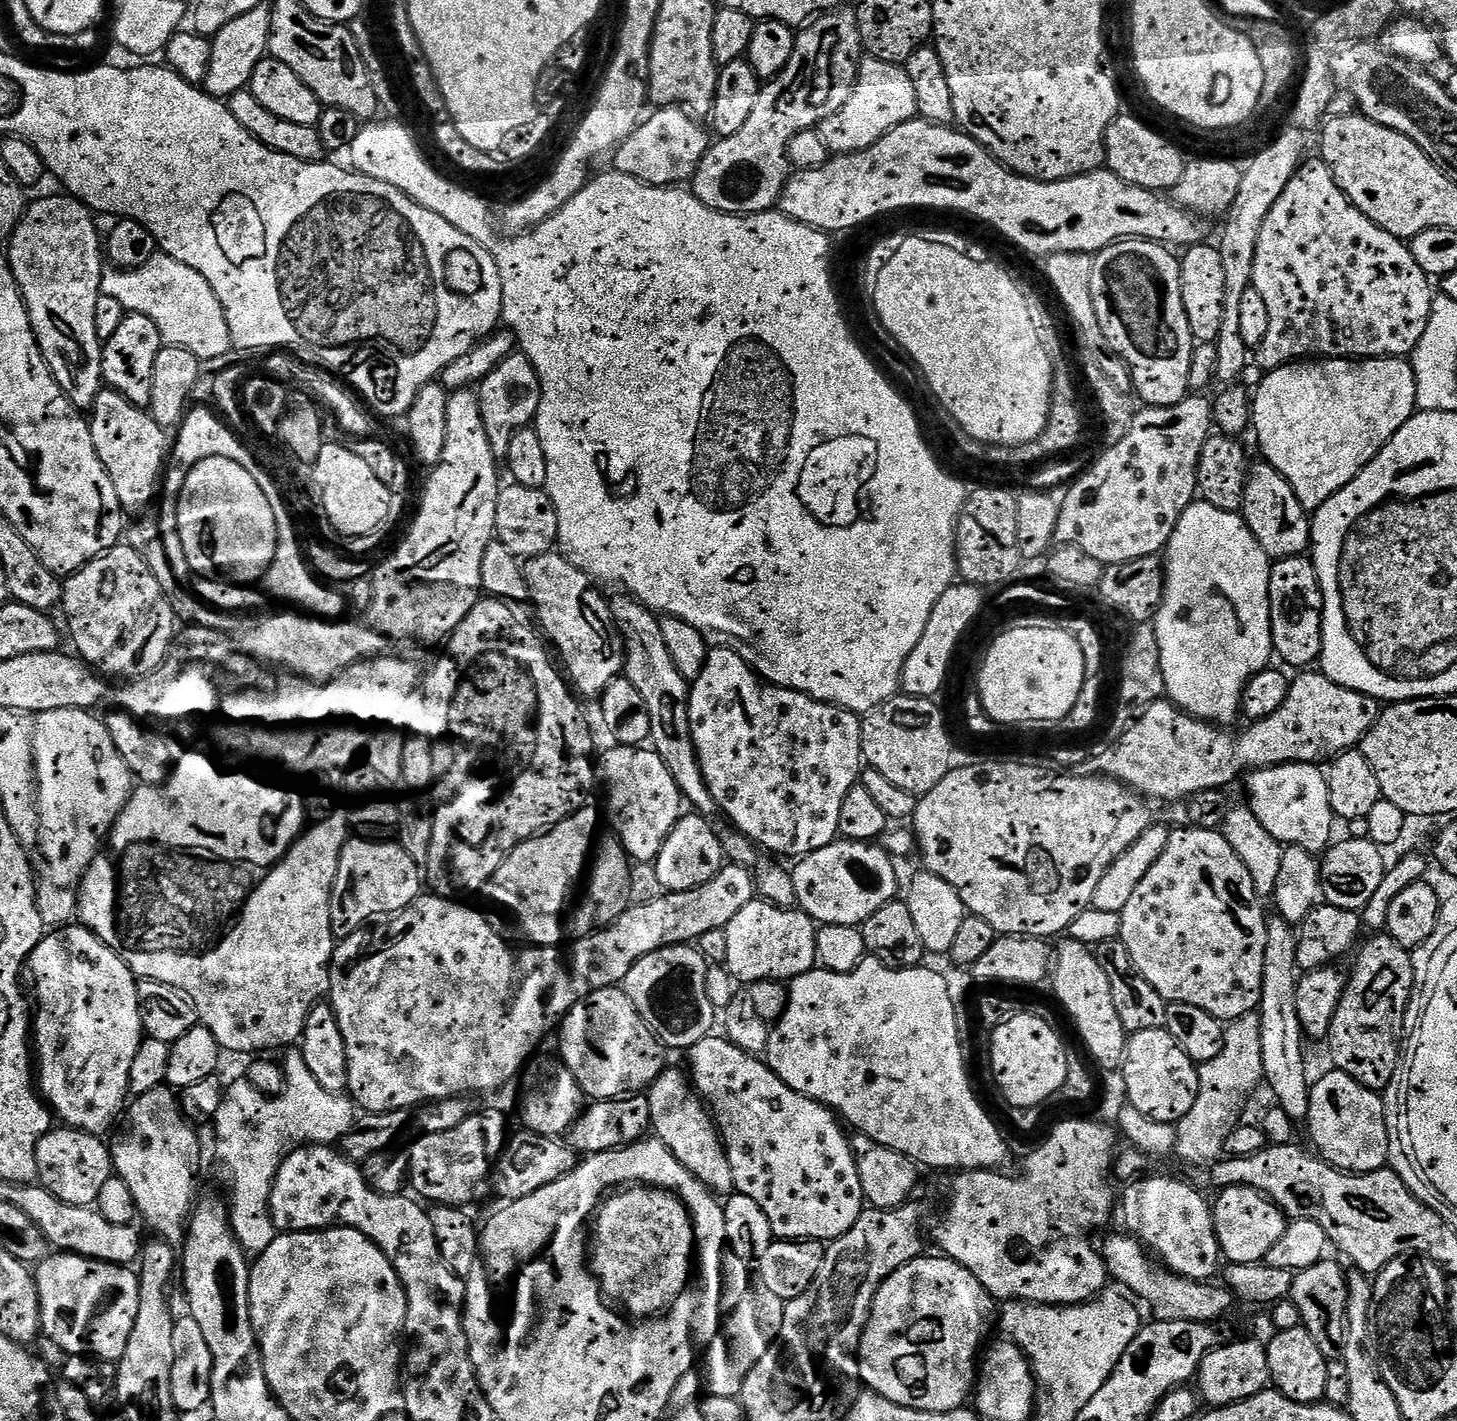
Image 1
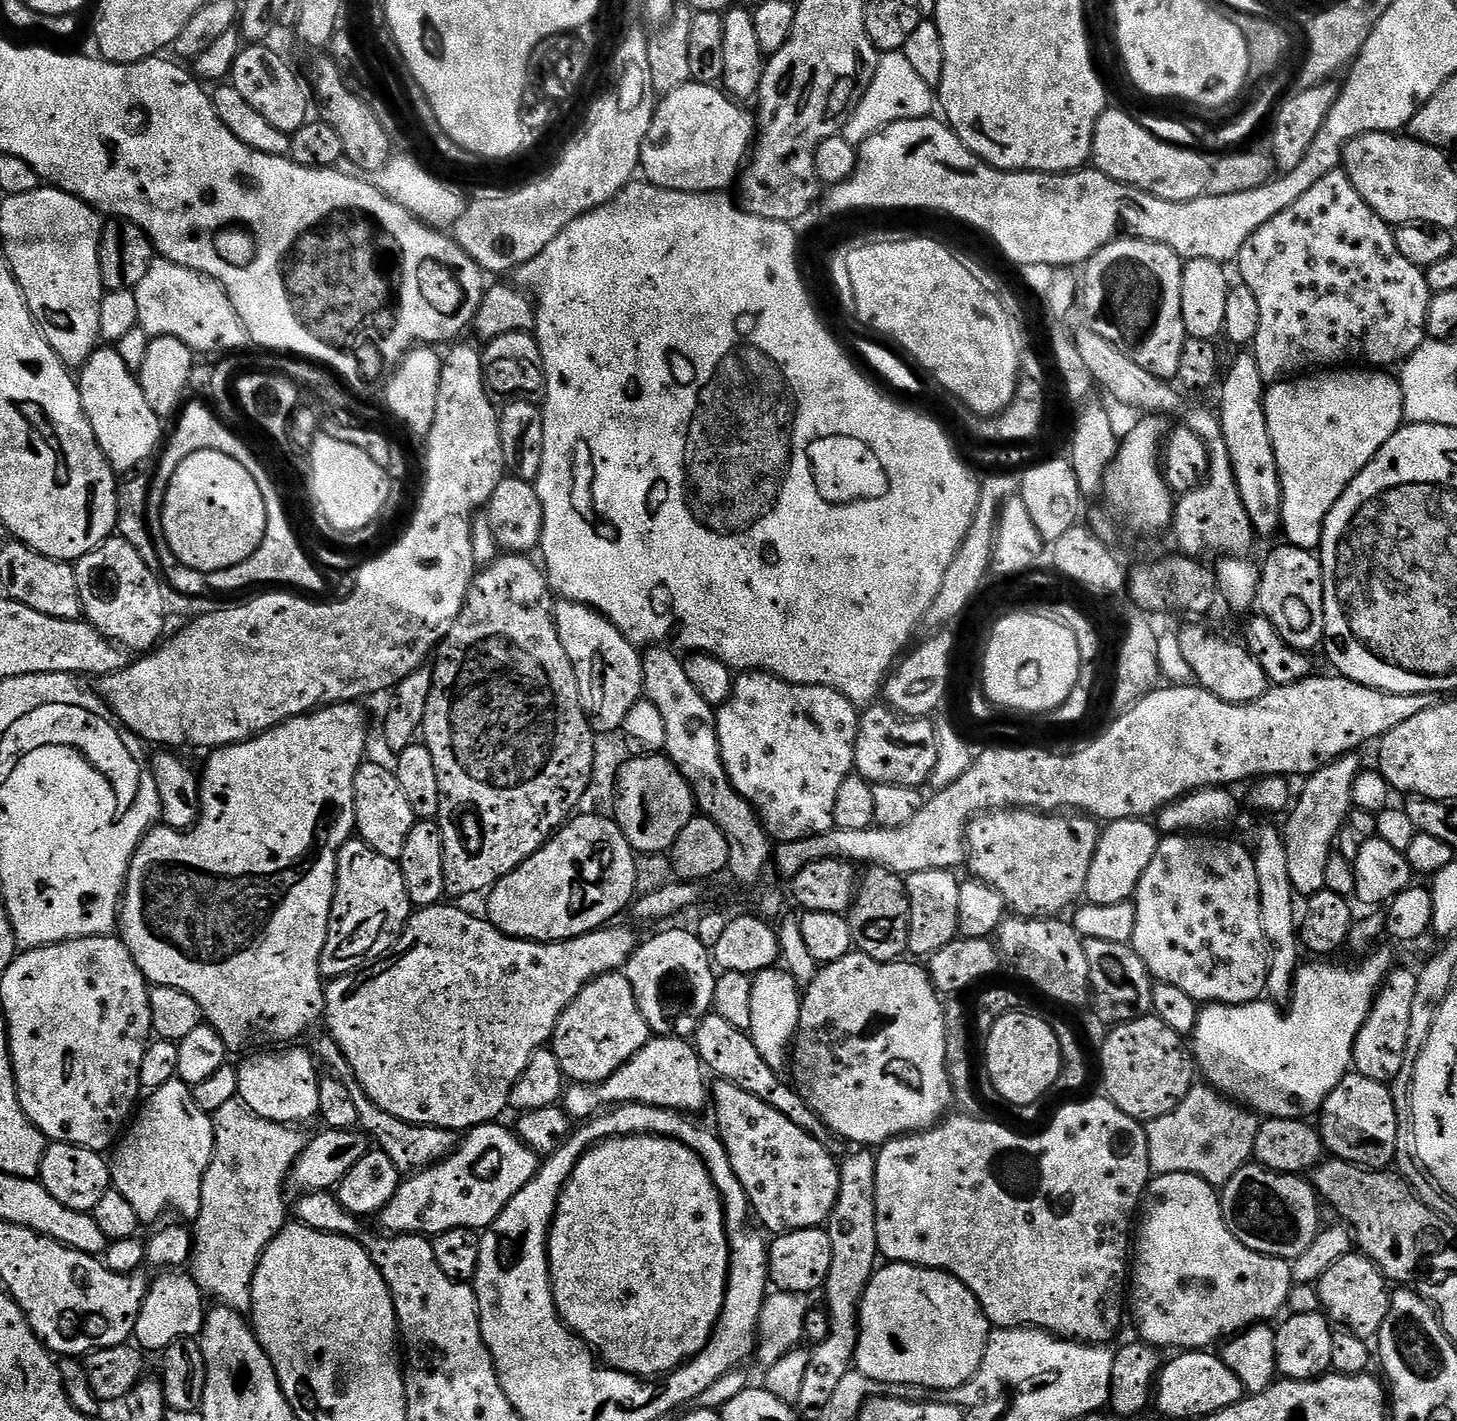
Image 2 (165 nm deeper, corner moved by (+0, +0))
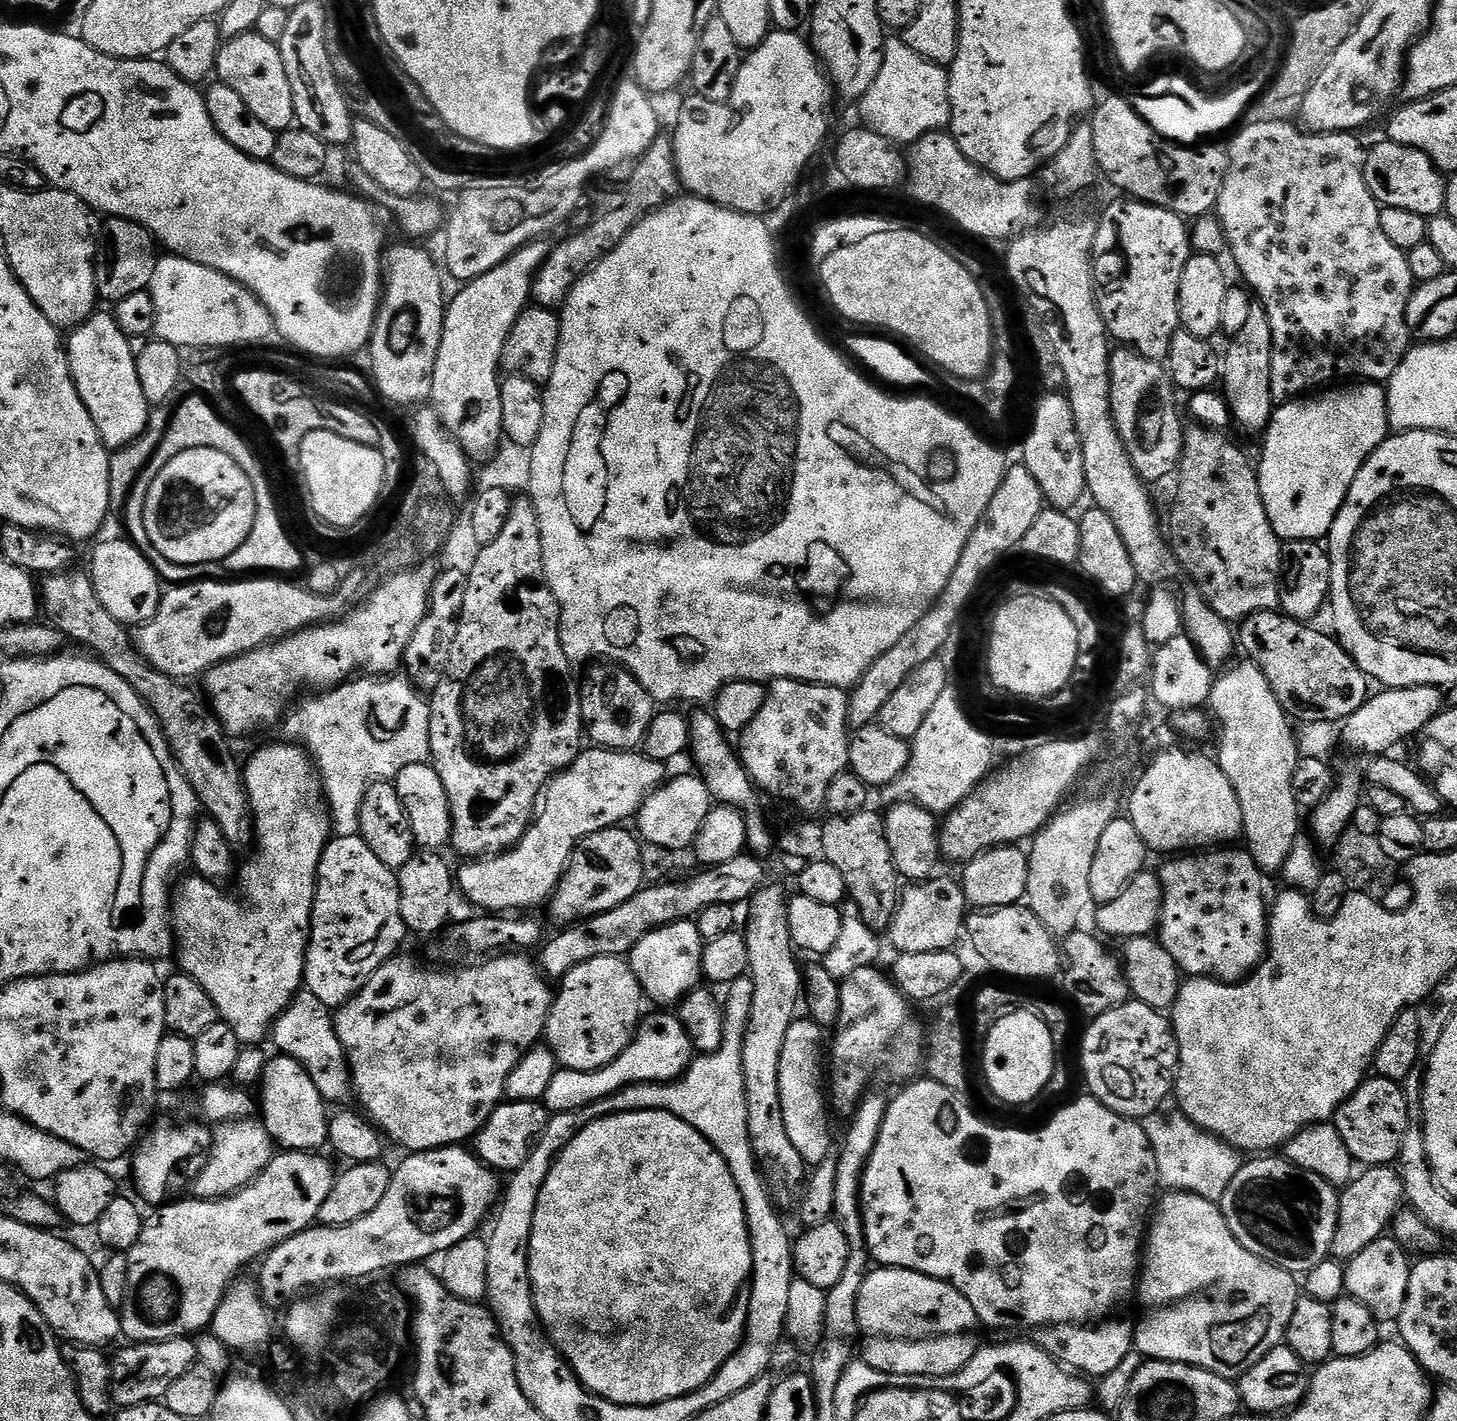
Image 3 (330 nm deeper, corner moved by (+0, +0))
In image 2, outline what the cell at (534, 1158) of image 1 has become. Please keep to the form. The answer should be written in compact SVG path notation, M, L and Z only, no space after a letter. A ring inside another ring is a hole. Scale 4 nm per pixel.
M500 1122L480 1124L459 1141L447 1160L401 1179L398 1194L384 1207L383 1231L434 1238L455 1228L486 1230L506 1210L510 1198L536 1177L541 1163L511 1127L503 1128Z

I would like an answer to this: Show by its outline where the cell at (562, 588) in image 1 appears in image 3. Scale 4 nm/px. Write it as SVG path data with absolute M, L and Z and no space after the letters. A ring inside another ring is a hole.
M596 662L587 669L588 677L579 685L580 709L587 739L593 745L613 750L636 750L658 711L657 701L625 668L611 662Z

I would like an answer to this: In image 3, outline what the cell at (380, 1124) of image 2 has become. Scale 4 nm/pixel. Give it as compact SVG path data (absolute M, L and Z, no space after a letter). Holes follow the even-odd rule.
M297 992L288 1009L272 1023L270 1040L271 1043L276 1043L275 1051L279 1055L289 1056L305 1068L324 1102L344 1106L348 1099L353 1099L352 1071L348 1065L346 1050L336 1033L333 1009L318 1002L312 992Z

